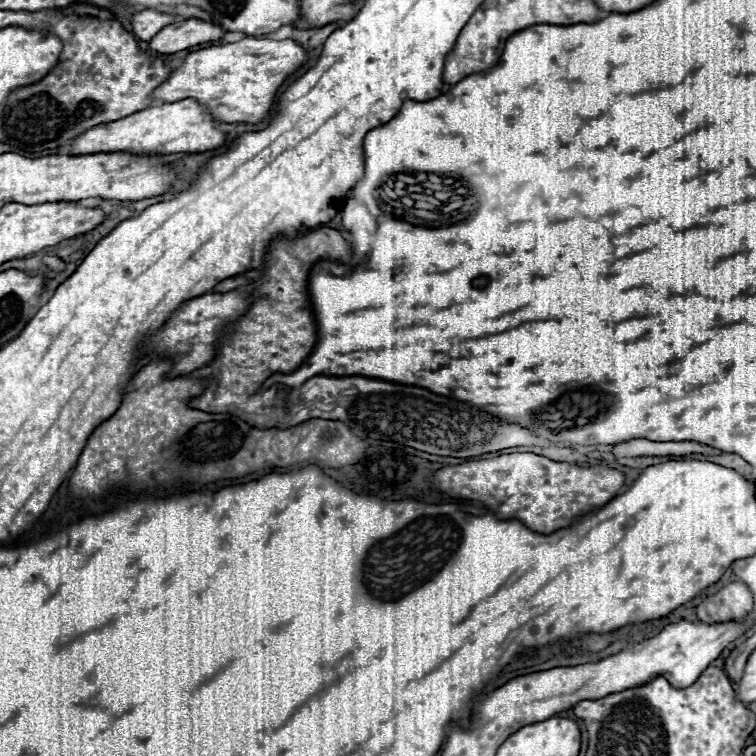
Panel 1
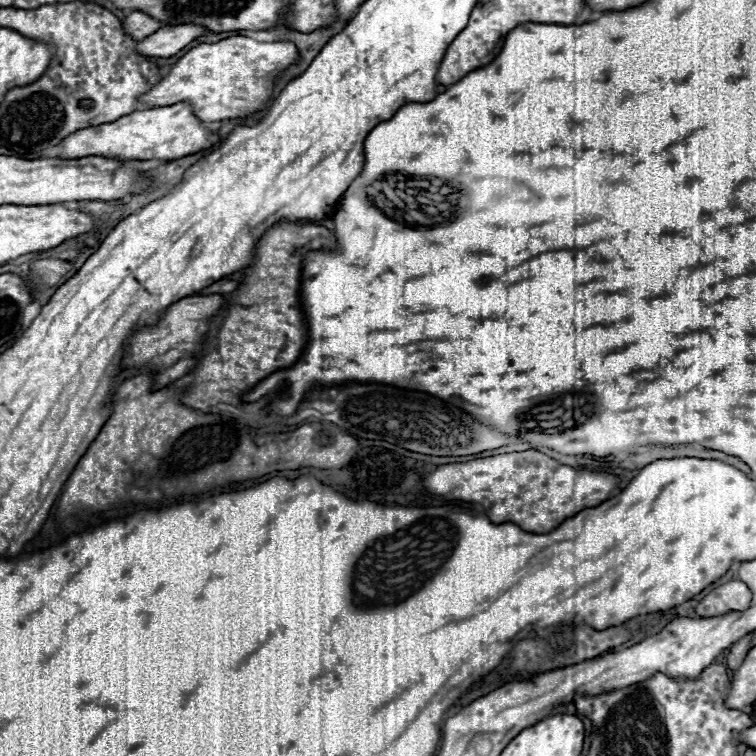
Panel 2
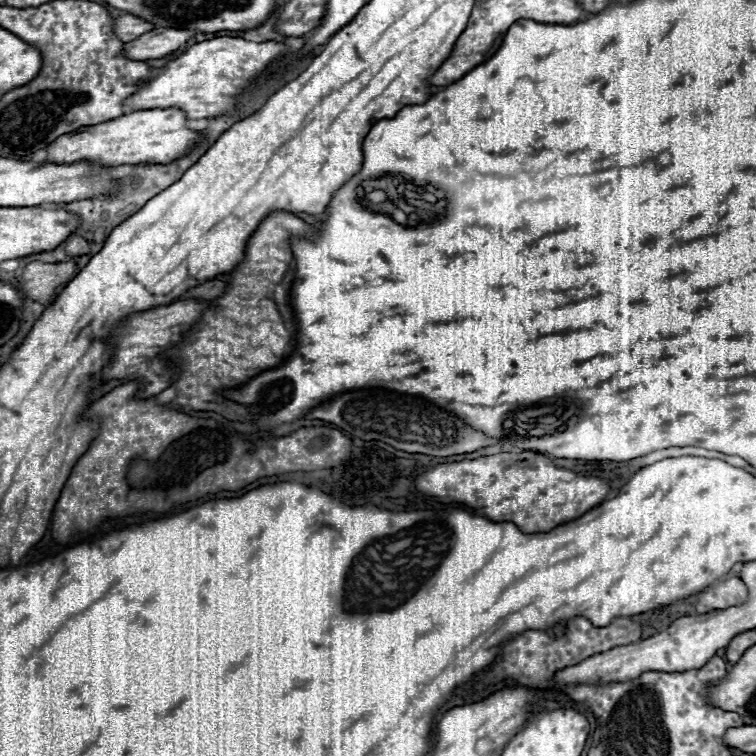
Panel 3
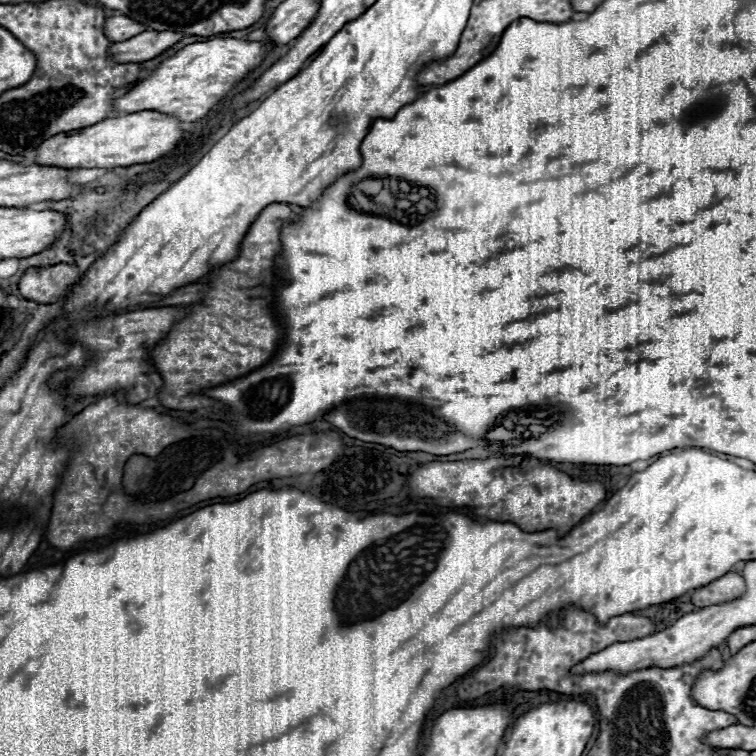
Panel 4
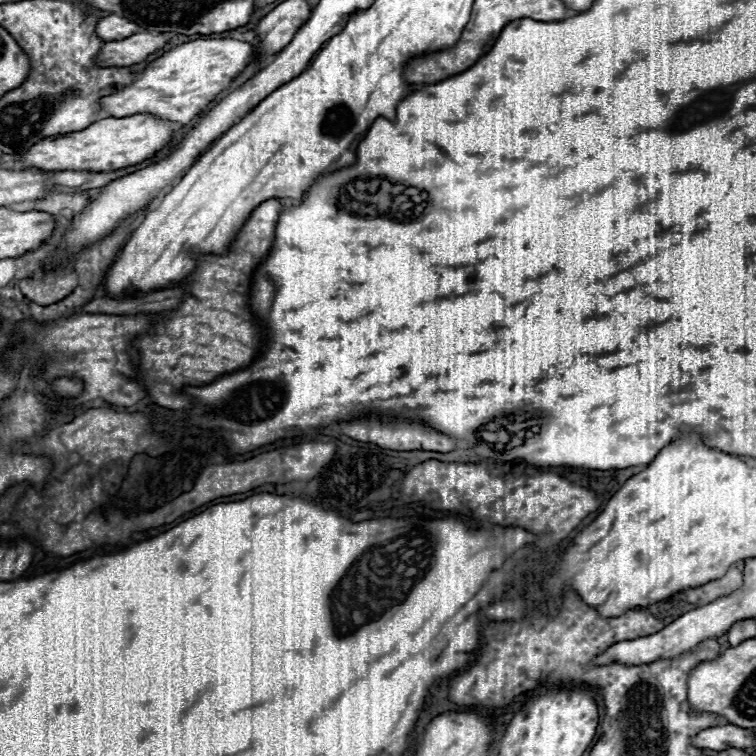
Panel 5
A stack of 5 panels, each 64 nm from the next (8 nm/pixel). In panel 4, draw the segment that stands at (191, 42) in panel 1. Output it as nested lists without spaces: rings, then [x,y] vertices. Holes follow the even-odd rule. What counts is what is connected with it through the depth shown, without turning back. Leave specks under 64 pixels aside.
[[[146,30],[142,34],[132,36],[130,40],[124,42],[114,42],[108,48],[108,54],[114,62],[144,62],[150,60],[164,50],[168,50],[172,44],[176,44],[182,38],[178,32],[156,32],[156,30]]]

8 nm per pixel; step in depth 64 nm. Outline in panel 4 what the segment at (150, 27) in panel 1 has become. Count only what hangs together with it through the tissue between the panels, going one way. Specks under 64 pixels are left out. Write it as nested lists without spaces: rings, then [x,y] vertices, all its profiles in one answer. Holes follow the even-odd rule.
[[[110,16],[110,18],[106,18],[102,30],[112,42],[122,42],[122,40],[128,40],[128,38],[144,32],[146,26],[140,22],[134,22],[128,16]]]

